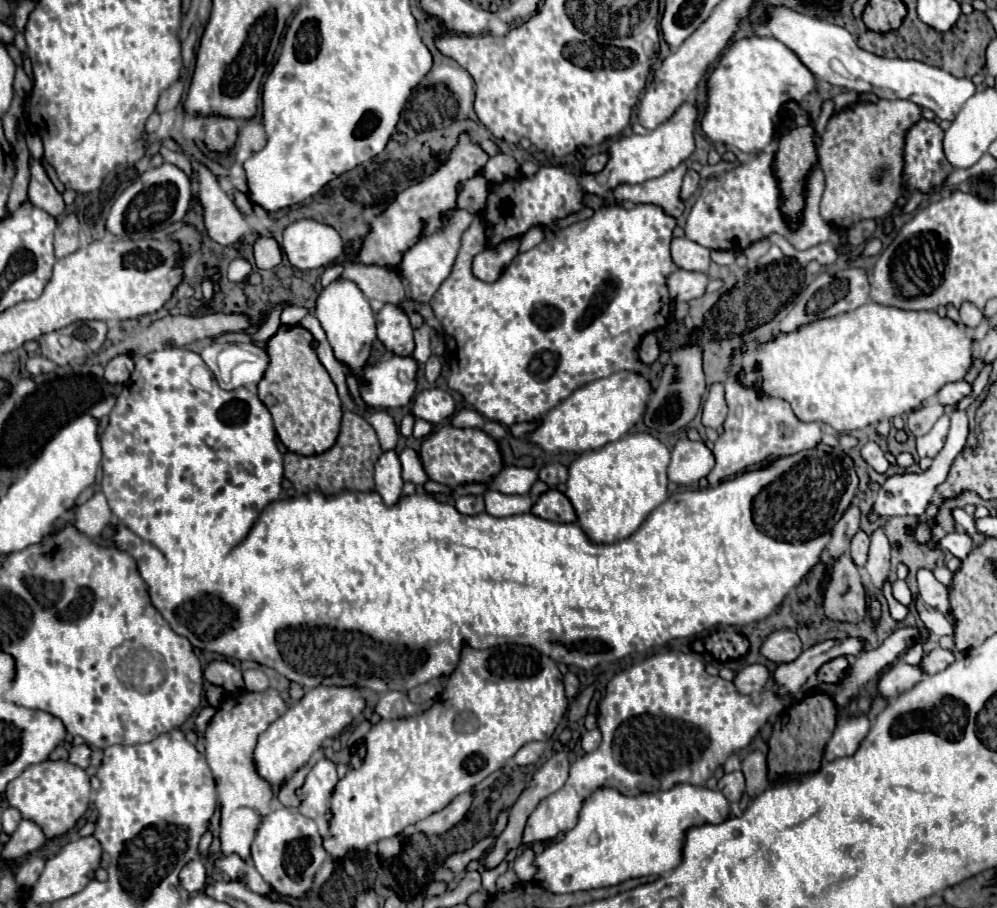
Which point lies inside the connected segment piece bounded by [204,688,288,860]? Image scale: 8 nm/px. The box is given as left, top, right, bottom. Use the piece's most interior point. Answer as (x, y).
(244, 796)

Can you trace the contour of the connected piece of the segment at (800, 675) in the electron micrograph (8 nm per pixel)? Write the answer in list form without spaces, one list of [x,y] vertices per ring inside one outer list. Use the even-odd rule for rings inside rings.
[[[844,638],[844,640],[824,640],[804,650],[794,662],[780,664],[774,678],[780,694],[792,694],[797,700],[804,694],[804,686],[810,678],[816,676],[818,668],[838,656],[858,656],[864,652],[862,638]]]

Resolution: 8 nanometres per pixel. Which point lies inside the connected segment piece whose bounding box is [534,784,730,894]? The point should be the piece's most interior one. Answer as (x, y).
(618, 837)

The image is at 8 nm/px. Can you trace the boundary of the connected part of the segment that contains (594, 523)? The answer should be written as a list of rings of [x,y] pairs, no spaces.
[[[646,432],[628,434],[598,450],[580,454],[568,470],[568,490],[580,528],[594,544],[612,544],[628,538],[646,516],[668,498],[668,448]]]

